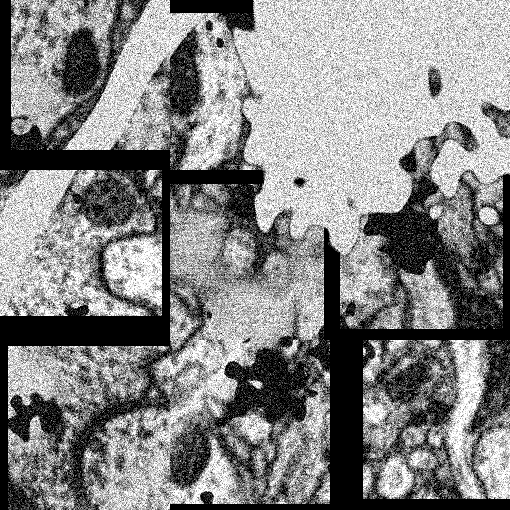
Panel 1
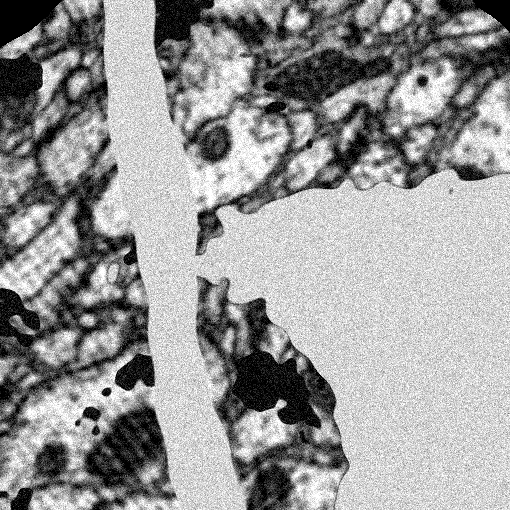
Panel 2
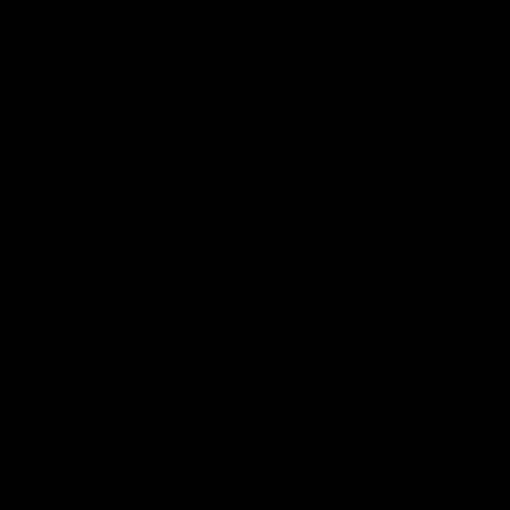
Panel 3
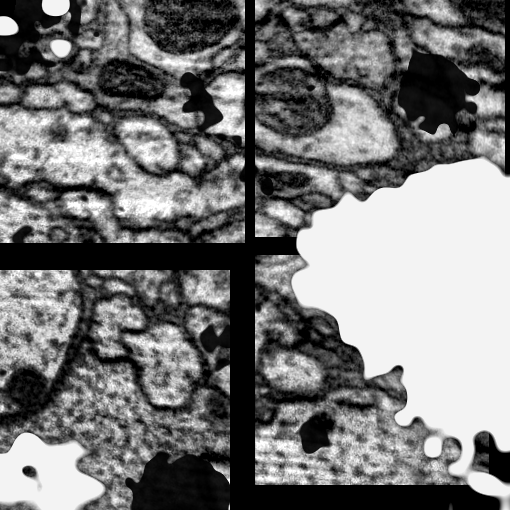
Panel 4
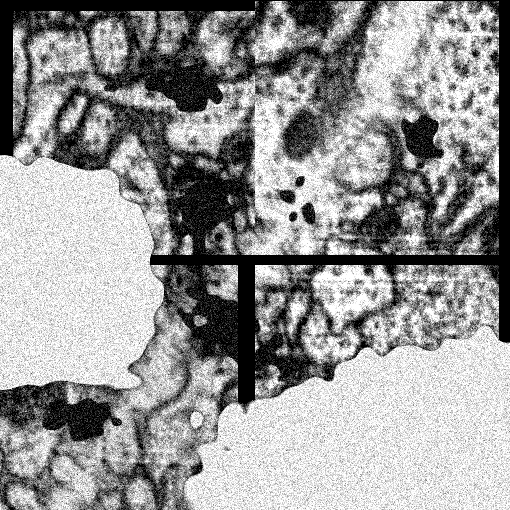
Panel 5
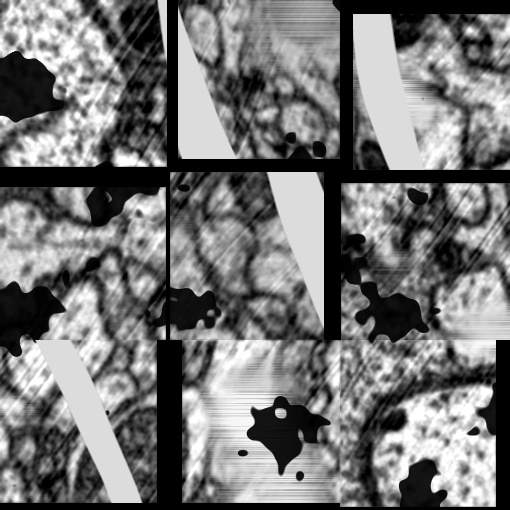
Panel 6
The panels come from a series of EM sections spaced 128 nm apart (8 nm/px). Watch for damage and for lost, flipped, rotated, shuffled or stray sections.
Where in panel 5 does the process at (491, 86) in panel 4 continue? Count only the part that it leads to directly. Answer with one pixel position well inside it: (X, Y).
(70, 119)

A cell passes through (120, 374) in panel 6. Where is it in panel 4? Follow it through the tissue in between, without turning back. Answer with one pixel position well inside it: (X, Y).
(217, 280)

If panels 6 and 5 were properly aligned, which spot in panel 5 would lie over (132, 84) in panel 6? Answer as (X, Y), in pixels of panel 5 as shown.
(341, 88)

